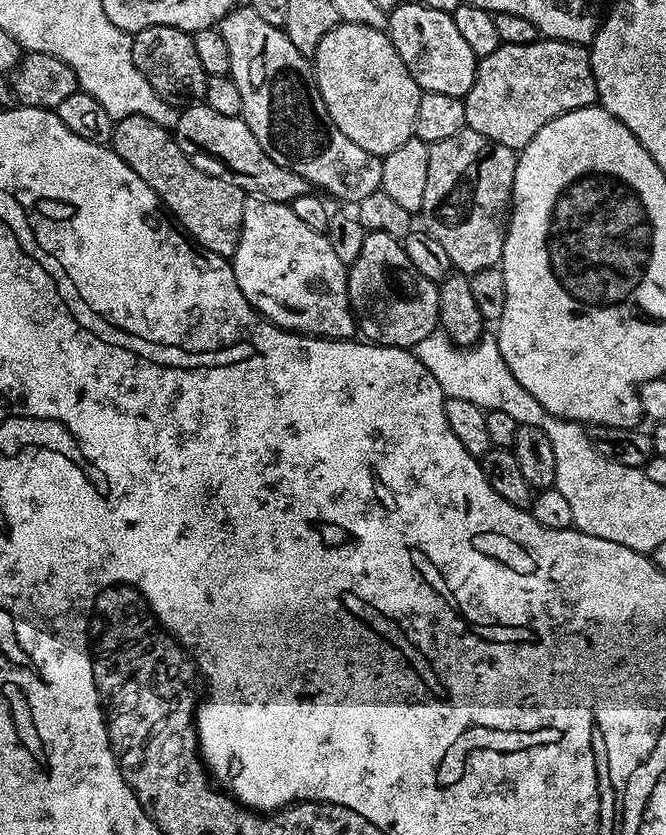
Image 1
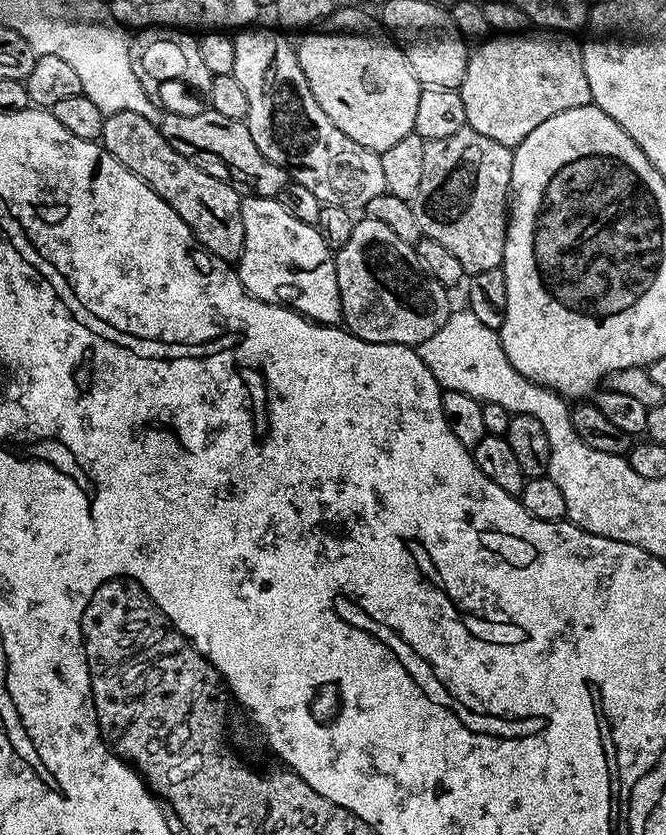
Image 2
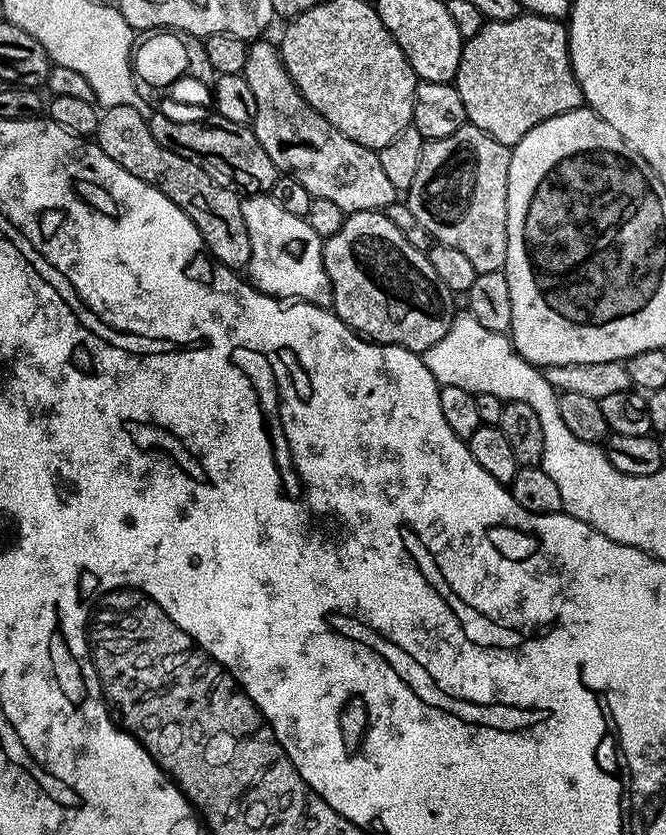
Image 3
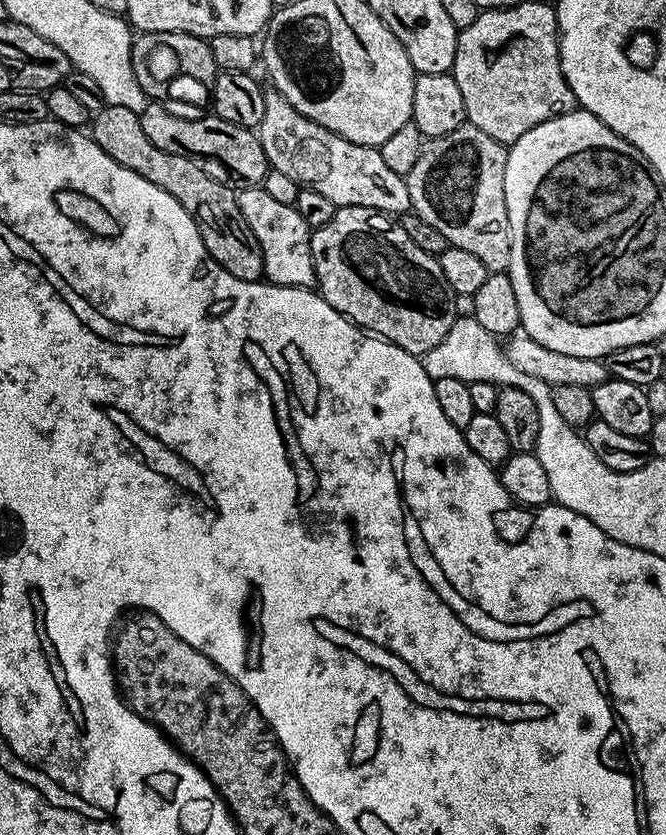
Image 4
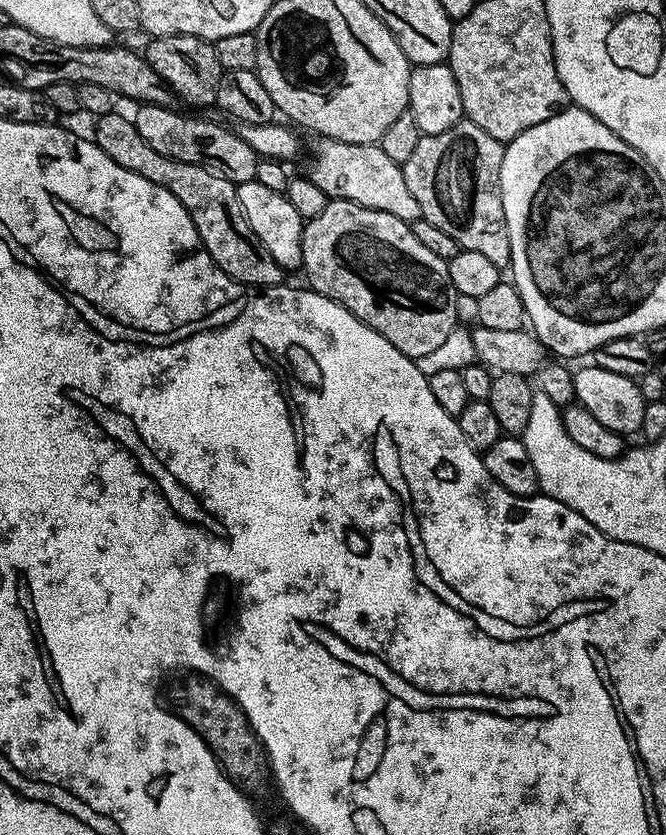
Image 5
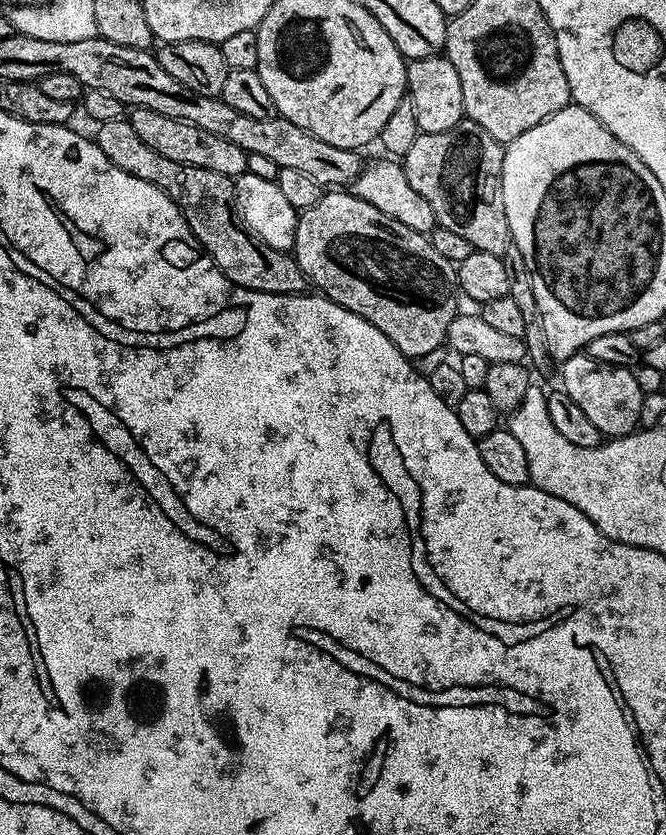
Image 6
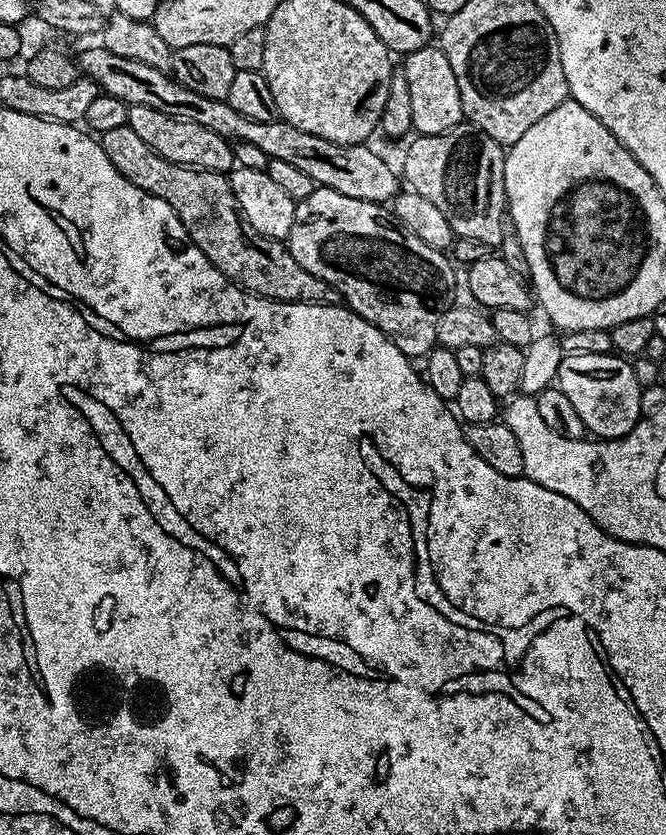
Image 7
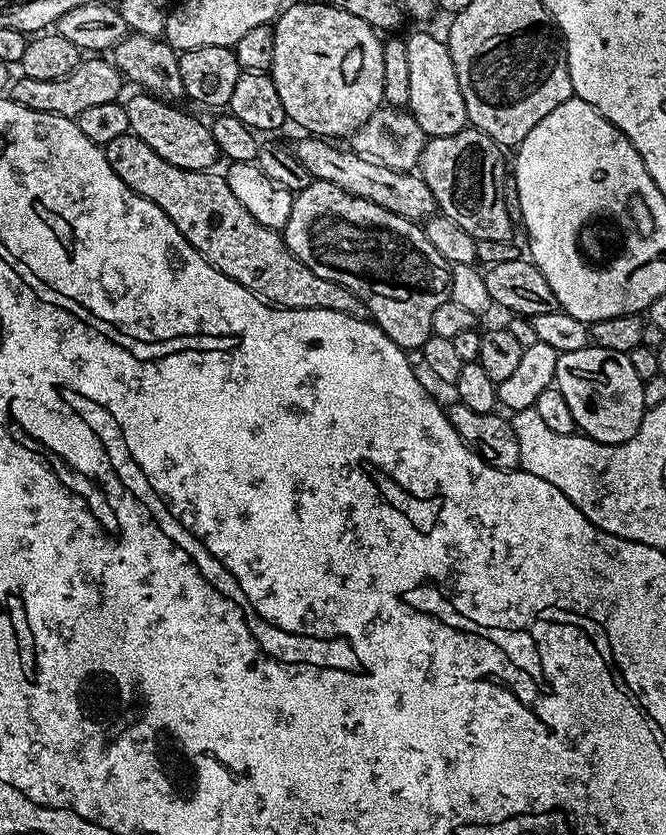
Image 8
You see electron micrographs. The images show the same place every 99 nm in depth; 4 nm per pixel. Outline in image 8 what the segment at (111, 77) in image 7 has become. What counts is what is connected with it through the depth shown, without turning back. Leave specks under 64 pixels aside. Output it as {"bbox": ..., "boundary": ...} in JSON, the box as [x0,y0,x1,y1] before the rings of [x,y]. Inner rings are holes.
{"bbox":[294,134,437,222],"boundary":[[[311,134],[301,135],[301,140],[294,145],[298,162],[306,166],[313,180],[325,180],[338,185],[342,190],[354,194],[363,200],[374,202],[374,206],[382,206],[382,210],[390,210],[402,218],[413,222],[423,222],[437,211],[434,194],[430,194],[430,186],[415,171],[399,172],[393,168],[382,166],[373,160],[367,160],[351,147],[338,148],[331,139]]]}

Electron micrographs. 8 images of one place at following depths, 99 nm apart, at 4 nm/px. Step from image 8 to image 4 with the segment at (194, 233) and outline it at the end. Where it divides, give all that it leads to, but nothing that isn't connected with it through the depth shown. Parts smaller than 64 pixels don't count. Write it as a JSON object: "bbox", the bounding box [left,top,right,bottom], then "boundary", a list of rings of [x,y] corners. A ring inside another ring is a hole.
{"bbox":[90,104,264,280],"boundary":[[[105,104],[101,112],[95,113],[90,120],[92,141],[118,166],[126,170],[134,170],[134,174],[142,174],[146,182],[154,182],[170,198],[174,198],[194,218],[198,226],[198,234],[202,234],[204,251],[218,266],[222,266],[234,278],[239,280],[260,280],[264,276],[262,250],[258,246],[258,238],[254,238],[254,230],[242,218],[242,210],[236,201],[236,192],[229,185],[218,182],[190,162],[190,158],[182,158],[182,154],[166,154],[166,150],[158,150],[150,138],[142,130],[140,114],[134,110],[126,110],[126,106]]]}

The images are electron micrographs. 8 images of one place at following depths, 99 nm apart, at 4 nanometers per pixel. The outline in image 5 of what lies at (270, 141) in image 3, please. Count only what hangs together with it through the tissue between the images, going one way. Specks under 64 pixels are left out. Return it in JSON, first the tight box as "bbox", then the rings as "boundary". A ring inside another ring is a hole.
{"bbox":[310,138,421,222],"boundary":[[[323,138],[315,142],[310,178],[314,186],[319,186],[329,198],[349,200],[358,206],[382,210],[409,222],[421,219],[418,202],[414,194],[410,194],[410,186],[406,186],[403,167],[386,158],[379,144],[347,144]]]}

